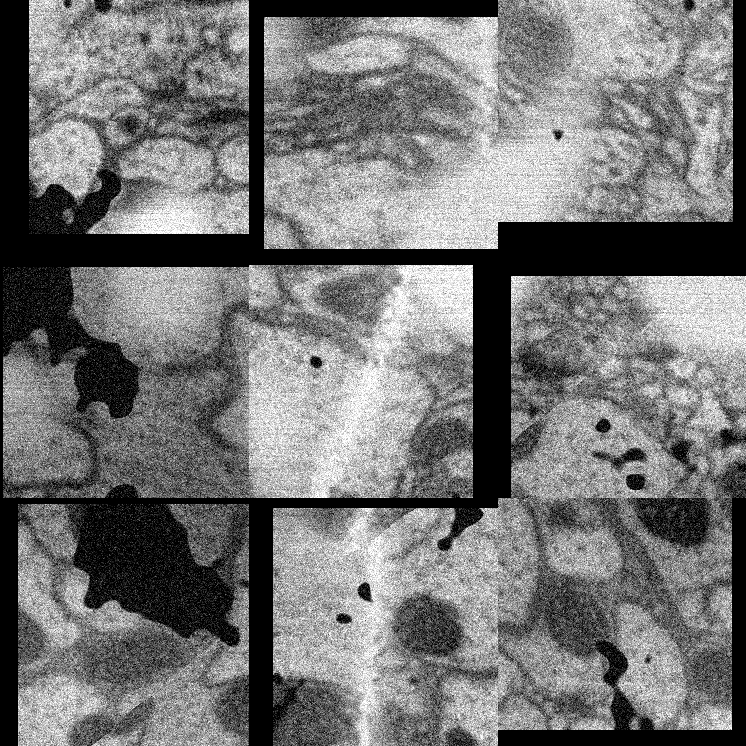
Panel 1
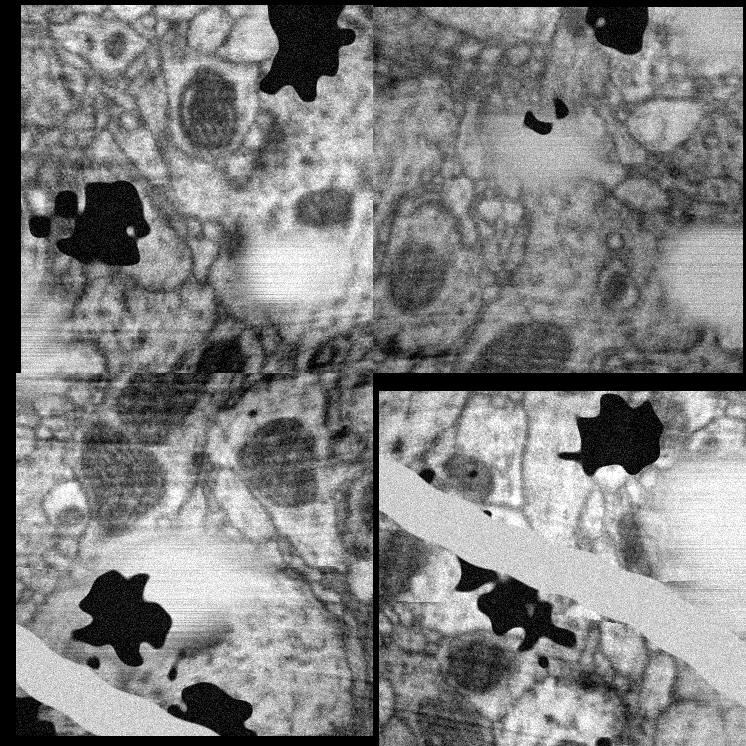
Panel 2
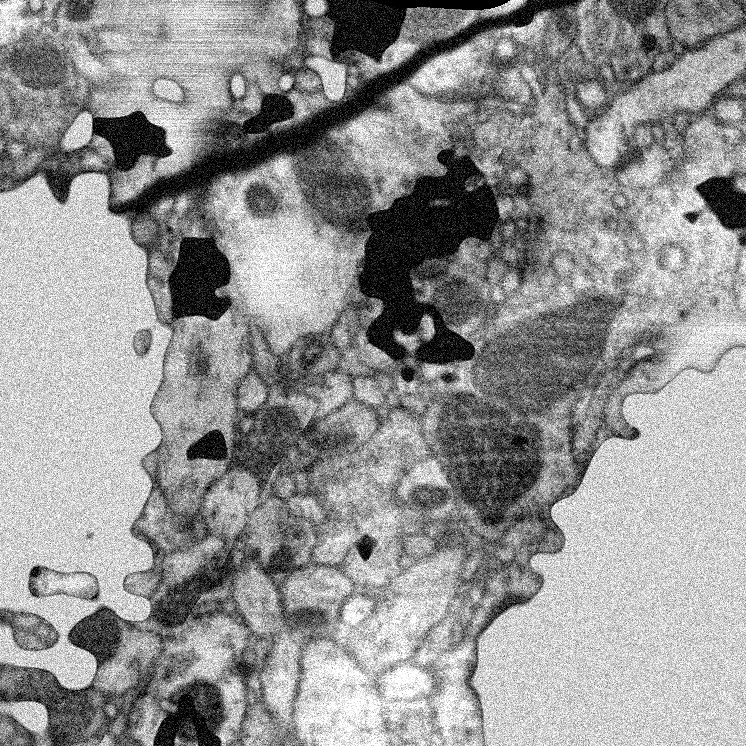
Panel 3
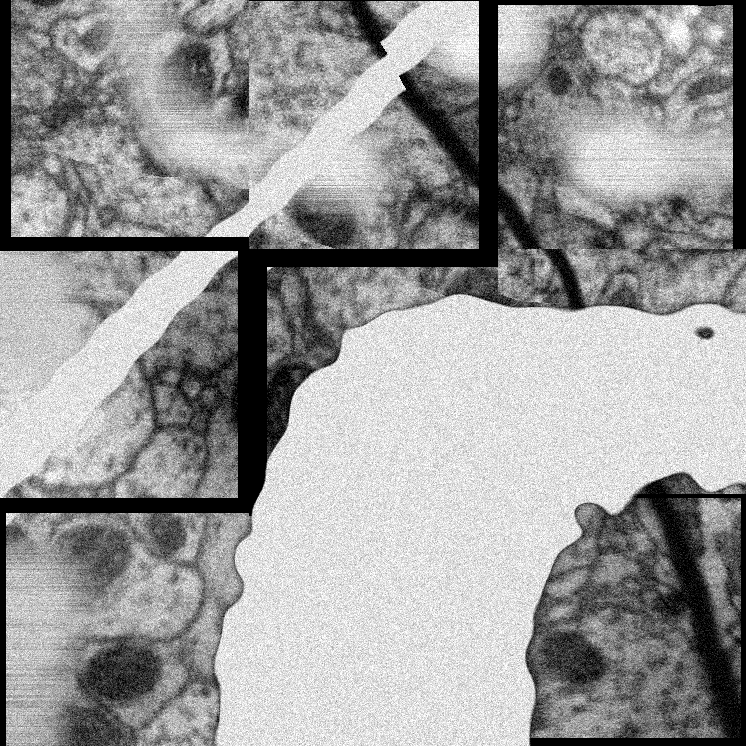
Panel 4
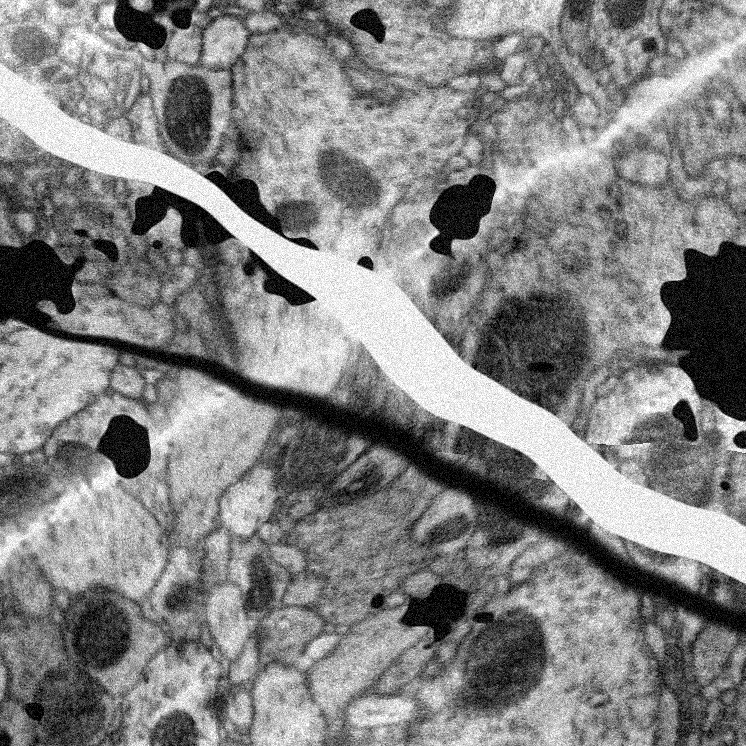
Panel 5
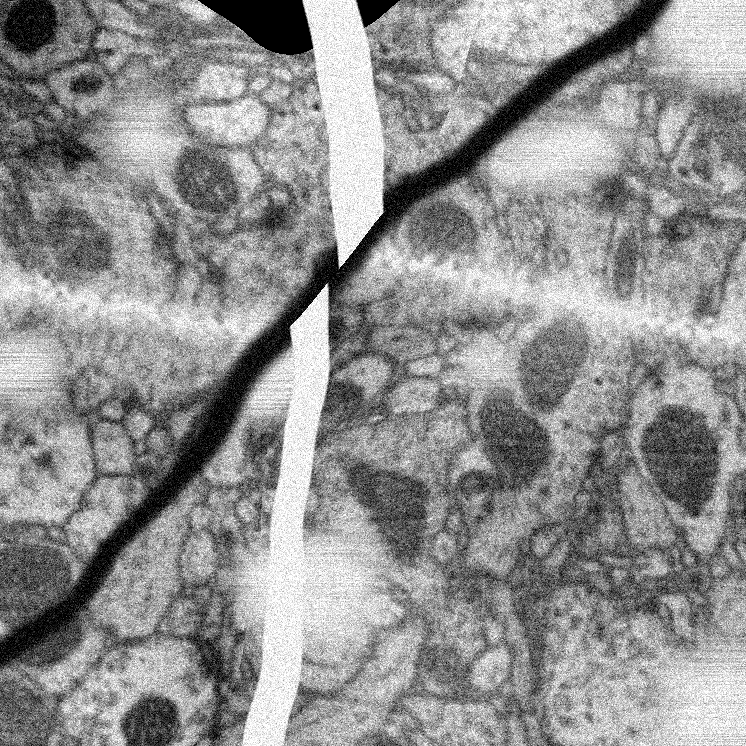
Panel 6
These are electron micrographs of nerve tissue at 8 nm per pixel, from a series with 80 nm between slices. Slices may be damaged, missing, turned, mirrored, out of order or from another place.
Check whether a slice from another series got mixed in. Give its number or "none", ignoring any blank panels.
1

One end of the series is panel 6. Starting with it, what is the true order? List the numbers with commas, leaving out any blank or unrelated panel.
6, 4, 2, 5, 3

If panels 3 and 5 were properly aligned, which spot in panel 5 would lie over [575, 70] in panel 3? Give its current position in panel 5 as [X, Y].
[568, 82]

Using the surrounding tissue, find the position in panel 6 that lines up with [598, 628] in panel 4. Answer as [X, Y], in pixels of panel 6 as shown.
[562, 593]

